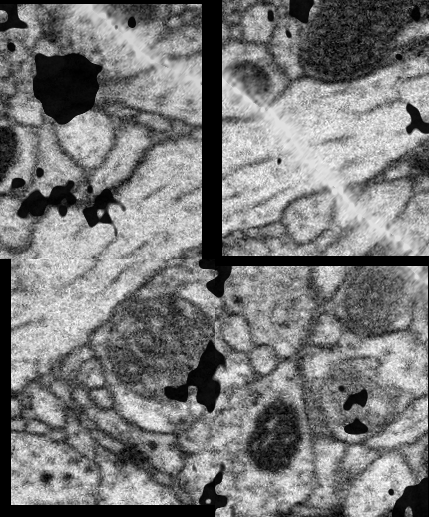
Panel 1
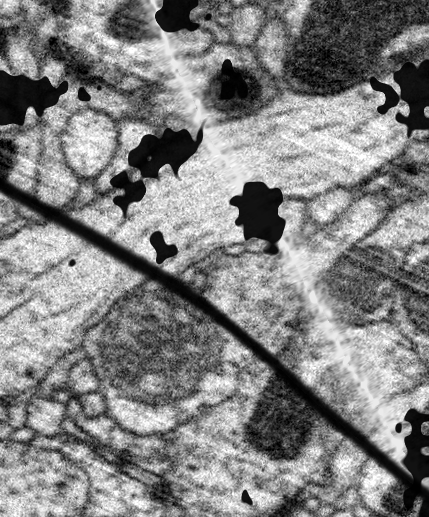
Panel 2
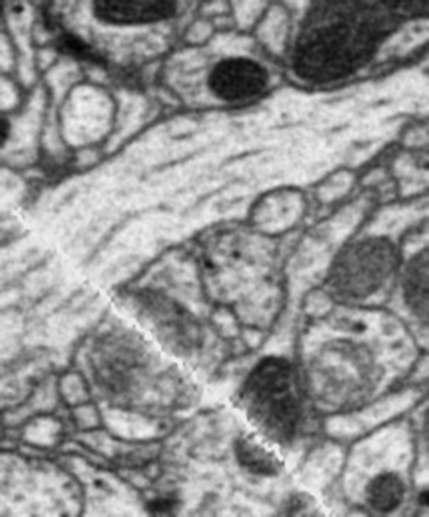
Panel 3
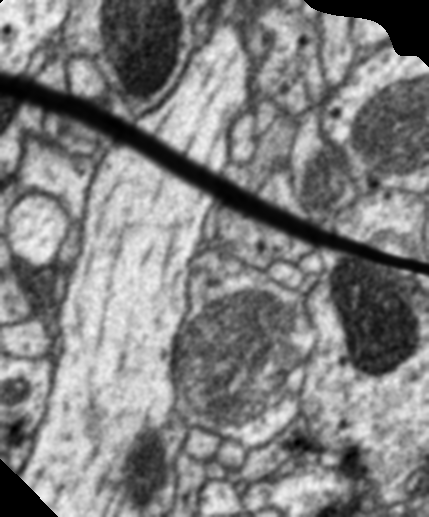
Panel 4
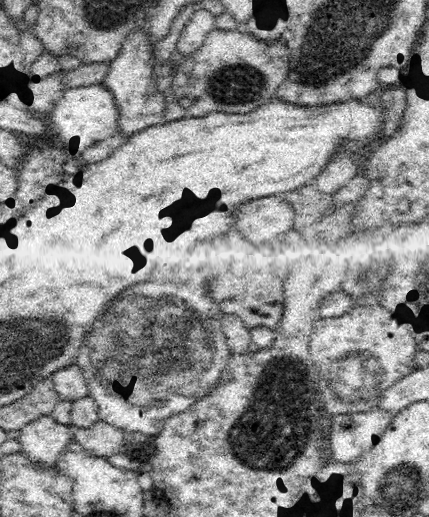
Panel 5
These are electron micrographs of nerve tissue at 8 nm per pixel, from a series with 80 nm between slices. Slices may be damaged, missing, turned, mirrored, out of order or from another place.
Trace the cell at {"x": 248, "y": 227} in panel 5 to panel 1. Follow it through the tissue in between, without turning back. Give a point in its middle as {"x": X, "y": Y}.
{"x": 305, "y": 219}

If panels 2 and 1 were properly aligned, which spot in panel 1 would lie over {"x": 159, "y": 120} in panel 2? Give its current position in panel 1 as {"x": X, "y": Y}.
{"x": 153, "y": 113}

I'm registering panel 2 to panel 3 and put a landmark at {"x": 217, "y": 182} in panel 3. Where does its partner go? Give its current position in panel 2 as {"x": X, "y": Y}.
{"x": 220, "y": 206}

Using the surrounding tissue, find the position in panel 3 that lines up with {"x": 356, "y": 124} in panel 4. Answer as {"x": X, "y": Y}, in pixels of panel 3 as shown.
{"x": 421, "y": 251}

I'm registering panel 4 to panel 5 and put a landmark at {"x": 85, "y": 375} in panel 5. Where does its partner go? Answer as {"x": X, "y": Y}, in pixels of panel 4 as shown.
{"x": 206, "y": 429}

